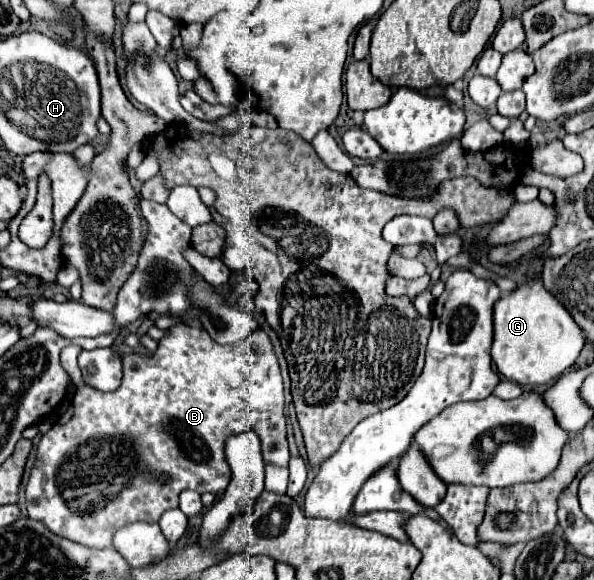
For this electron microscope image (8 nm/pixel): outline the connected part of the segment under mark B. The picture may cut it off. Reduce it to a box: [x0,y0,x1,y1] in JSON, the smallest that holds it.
[25,324,289,548]

